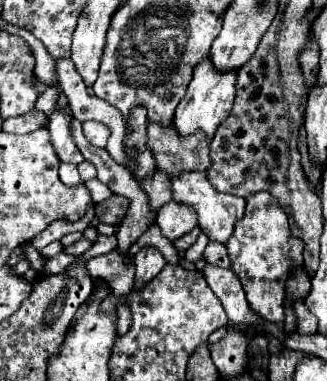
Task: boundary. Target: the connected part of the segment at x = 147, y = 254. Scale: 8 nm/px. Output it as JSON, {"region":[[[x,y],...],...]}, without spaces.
{"region":[[[142,247],[134,255],[134,263],[136,263],[136,287],[134,289],[142,289],[142,285],[154,279],[160,273],[160,269],[166,265],[162,253],[156,247]]]}

